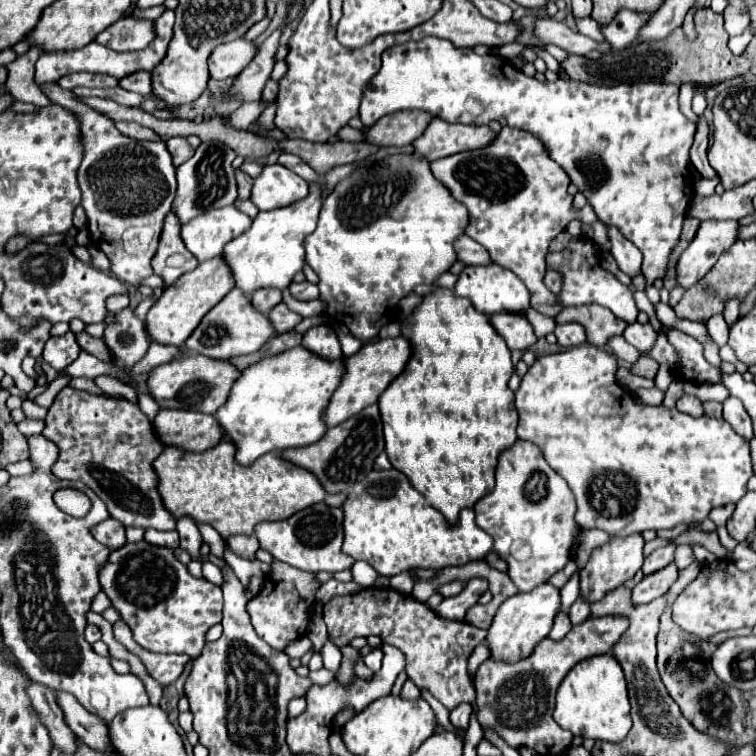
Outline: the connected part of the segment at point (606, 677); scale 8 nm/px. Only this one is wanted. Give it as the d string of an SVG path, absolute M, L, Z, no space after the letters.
M600 654L578 662L556 692L554 720L574 736L620 742L632 728L630 702L624 672L612 654Z

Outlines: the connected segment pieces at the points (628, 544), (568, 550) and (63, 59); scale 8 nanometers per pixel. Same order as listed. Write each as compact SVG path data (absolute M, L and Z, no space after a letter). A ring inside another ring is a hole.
M632 534L630 538L610 538L610 542L598 550L594 550L590 562L580 570L580 598L586 602L602 600L610 590L622 586L626 580L634 578L634 574L642 568L644 540L640 534Z
M518 440L510 450L500 456L496 468L496 486L474 506L474 512L478 526L494 540L492 552L496 552L498 558L508 564L508 576L520 592L530 592L530 588L548 582L552 574L562 570L572 560L572 548L582 532L582 528L574 520L574 496L570 494L570 488L566 486L566 482L562 482L562 478L558 478L558 474L554 474L554 470L542 458L542 452L536 446L530 446L530 442L522 440ZM524 546L528 548L526 554L514 552L514 548Z
M164 10L162 16L154 20L156 38L144 50L136 50L136 52L114 52L98 42L90 42L78 50L44 50L36 62L36 82L38 84L58 82L58 78L62 78L70 72L102 72L102 74L110 74L116 78L124 78L124 76L138 72L138 70L152 72L154 66L158 66L162 62L162 58L166 56L168 42L172 40L172 26L174 26L174 12Z

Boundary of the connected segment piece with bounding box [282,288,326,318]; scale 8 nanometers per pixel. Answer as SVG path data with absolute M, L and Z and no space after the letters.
M288 288L283 290L282 297L288 308L300 314L303 318L317 316L326 308L326 303L319 299L310 302L301 302L294 299Z

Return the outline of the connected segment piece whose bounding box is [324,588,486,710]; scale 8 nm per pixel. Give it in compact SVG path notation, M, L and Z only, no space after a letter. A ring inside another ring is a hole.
M366 588L346 598L332 598L324 606L324 620L328 626L330 640L338 648L350 644L356 636L372 636L372 634L384 638L386 644L400 648L406 656L408 678L418 688L428 690L448 710L454 710L462 702L474 704L476 690L472 676L468 676L468 658L472 650L480 642L484 642L486 630L478 630L468 622L456 622L456 620L446 622L426 604L418 602L414 596L388 588L382 590ZM394 626L396 626L396 640L386 640L394 632Z

